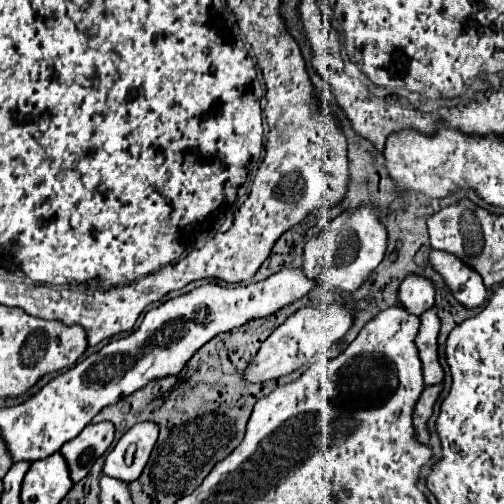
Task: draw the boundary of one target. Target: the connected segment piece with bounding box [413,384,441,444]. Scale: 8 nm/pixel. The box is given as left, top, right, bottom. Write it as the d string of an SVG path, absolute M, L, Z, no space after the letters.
M437 384L437 386L427 386L427 388L421 392L421 396L419 396L419 400L417 400L415 408L413 408L413 428L415 428L415 440L417 440L419 444L427 444L427 442L429 442L427 420L429 420L429 416L431 416L431 412L433 412L433 404L435 404L439 392L441 392L441 384Z

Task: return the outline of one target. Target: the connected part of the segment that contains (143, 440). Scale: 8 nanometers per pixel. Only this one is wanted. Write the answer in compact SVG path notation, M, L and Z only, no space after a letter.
M141 422L125 432L107 456L103 464L103 476L123 480L127 484L137 480L149 460L153 444L157 442L157 434L159 426L153 422Z

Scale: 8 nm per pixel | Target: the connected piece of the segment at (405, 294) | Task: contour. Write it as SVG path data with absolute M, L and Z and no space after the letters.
M407 276L397 290L397 304L405 308L409 314L421 316L425 310L433 306L435 290L433 284L423 276Z

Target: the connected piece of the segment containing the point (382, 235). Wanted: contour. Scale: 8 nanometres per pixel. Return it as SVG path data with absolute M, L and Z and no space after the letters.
M371 206L343 212L339 218L331 220L329 226L313 236L303 250L301 270L309 280L315 280L317 286L325 290L339 290L343 294L353 294L361 288L371 272L381 264L387 248L387 232L385 226L377 218L377 210Z

